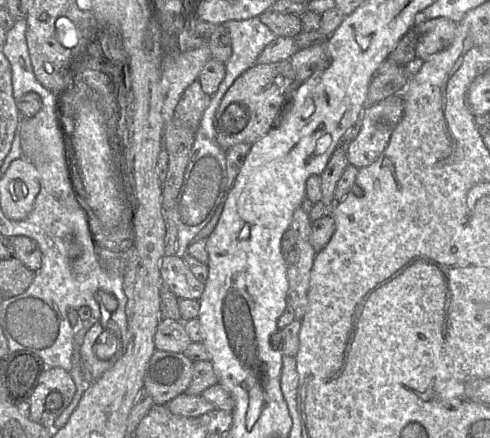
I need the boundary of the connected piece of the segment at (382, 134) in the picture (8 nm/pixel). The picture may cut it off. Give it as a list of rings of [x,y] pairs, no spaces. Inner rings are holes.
[[[401,94],[367,105],[361,116],[360,131],[346,151],[349,164],[360,169],[375,162],[385,150],[403,113]]]

